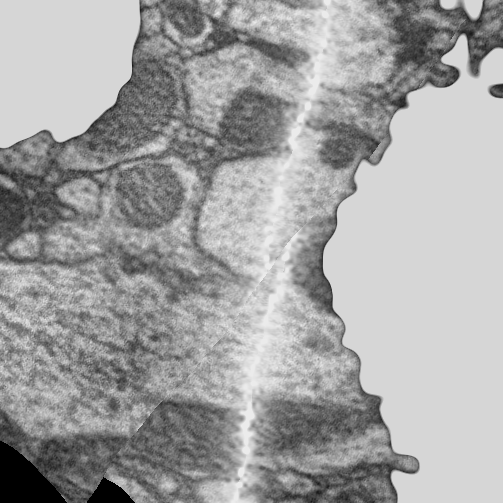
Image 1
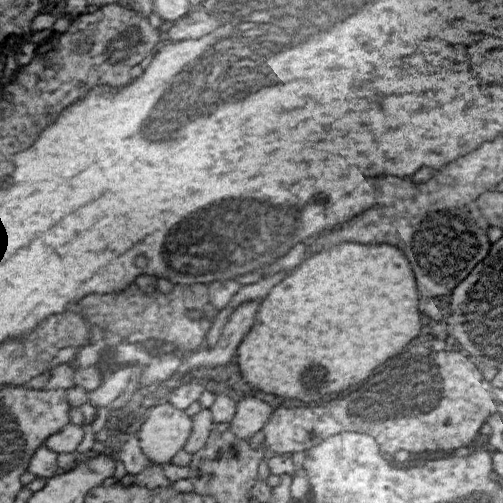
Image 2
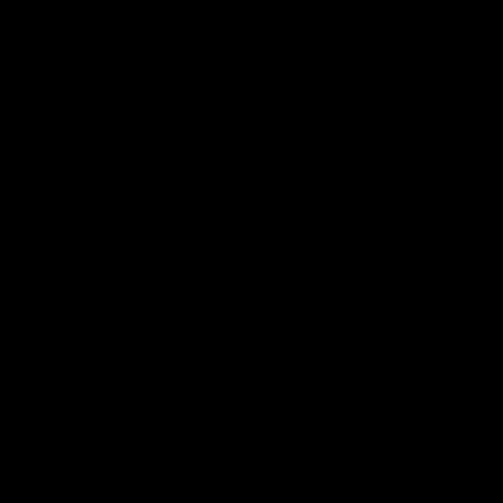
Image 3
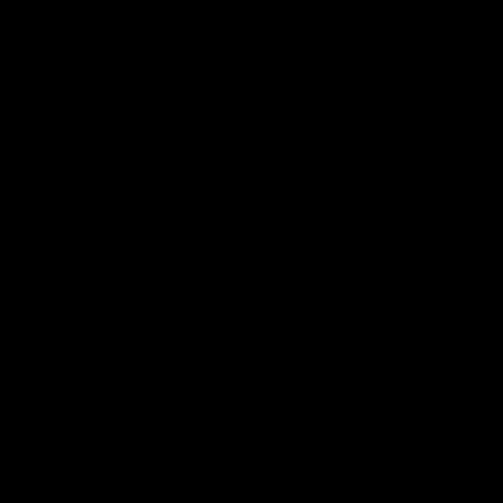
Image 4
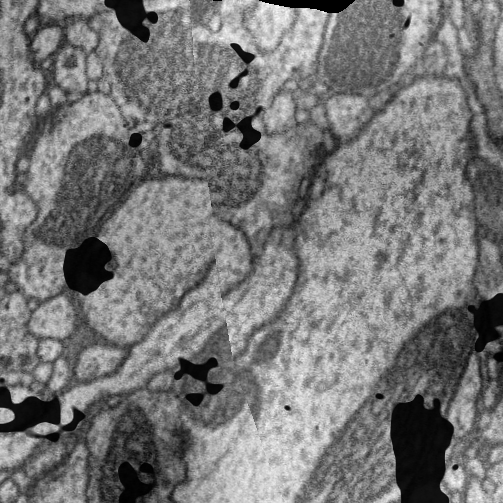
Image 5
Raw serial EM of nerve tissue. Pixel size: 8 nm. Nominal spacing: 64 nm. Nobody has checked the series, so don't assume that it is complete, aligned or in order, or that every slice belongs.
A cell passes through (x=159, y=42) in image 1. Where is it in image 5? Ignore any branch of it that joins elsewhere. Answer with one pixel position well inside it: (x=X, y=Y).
(x=93, y=69)

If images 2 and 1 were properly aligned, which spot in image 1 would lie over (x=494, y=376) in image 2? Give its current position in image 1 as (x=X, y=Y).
(x=173, y=56)

